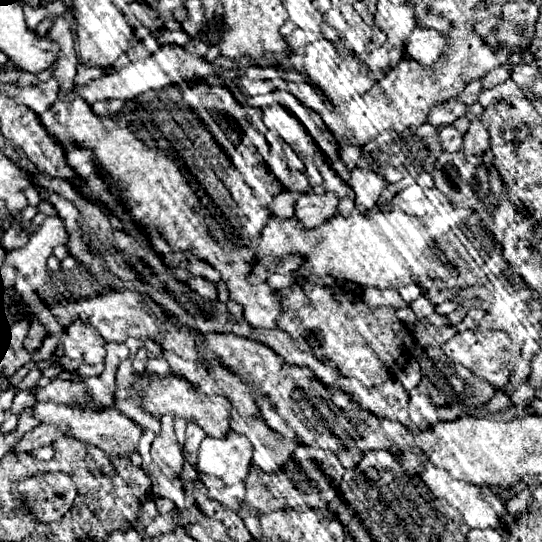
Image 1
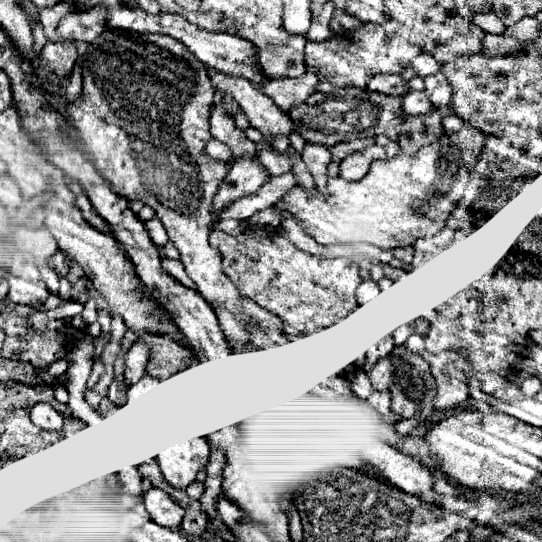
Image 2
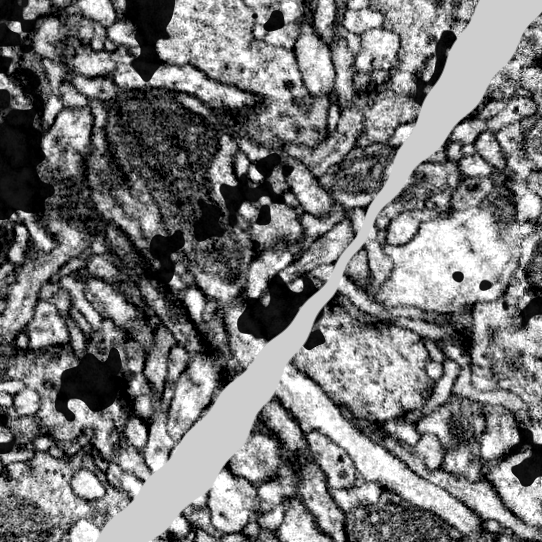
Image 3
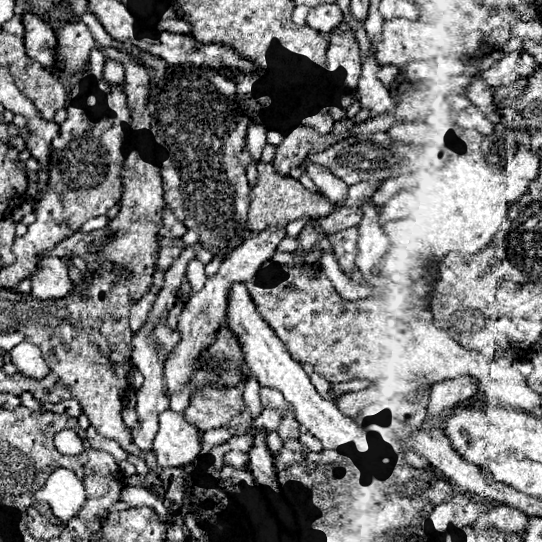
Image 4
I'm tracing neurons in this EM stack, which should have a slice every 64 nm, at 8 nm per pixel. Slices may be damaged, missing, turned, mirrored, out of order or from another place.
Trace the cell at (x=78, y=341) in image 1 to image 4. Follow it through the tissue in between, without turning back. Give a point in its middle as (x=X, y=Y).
(x=53, y=281)

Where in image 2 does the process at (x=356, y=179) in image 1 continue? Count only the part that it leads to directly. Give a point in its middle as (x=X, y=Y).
(x=318, y=158)

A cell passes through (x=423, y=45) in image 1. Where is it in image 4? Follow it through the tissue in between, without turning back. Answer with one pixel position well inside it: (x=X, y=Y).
(x=403, y=41)

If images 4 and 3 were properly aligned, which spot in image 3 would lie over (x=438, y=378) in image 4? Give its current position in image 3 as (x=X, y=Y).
(x=485, y=434)

